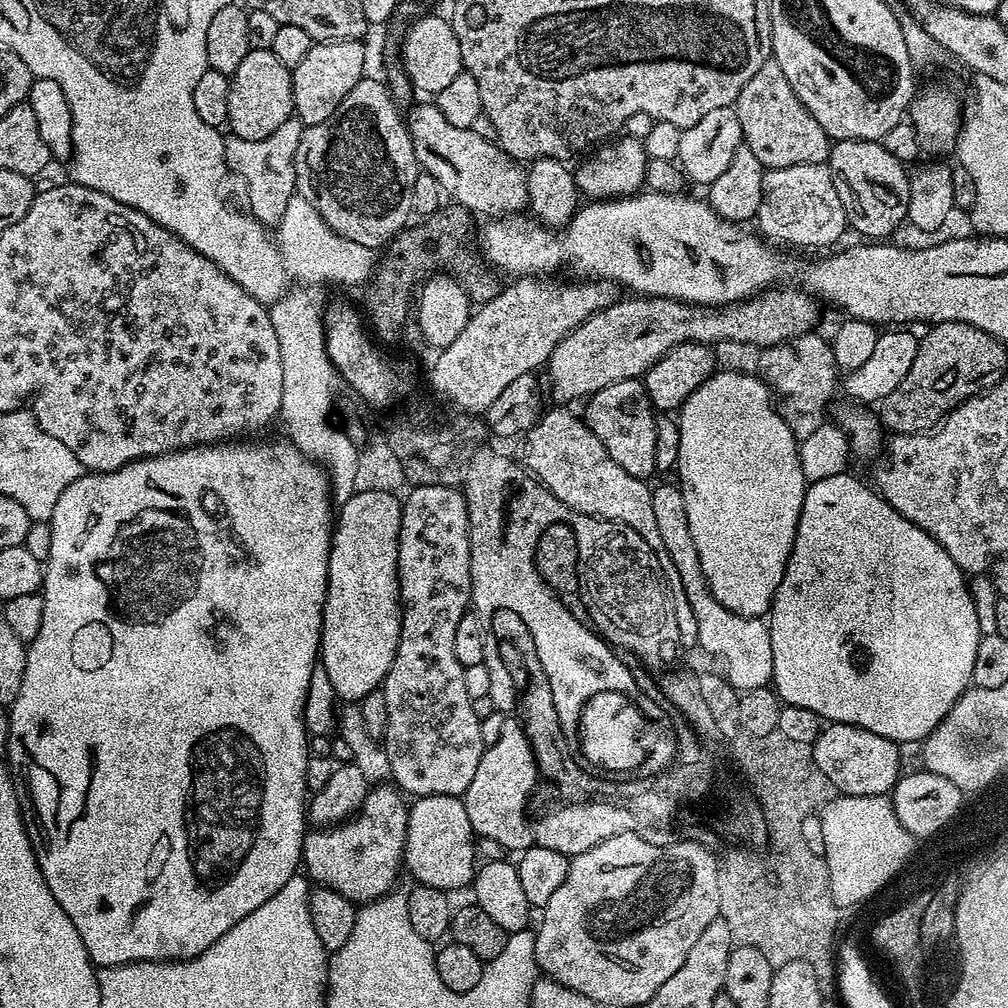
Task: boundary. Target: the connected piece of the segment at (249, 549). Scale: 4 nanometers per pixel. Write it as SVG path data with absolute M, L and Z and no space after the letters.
M287 439L264 440L261 444L236 444L240 442L221 442L195 448L179 448L176 452L163 452L161 456L145 456L113 472L88 472L78 477L58 498L51 518L50 558L44 569L44 609L42 610L42 630L27 645L28 661L22 678L22 690L10 706L10 738L6 763L16 786L16 797L20 803L20 813L32 843L42 878L50 886L50 894L58 898L58 906L70 914L70 922L82 934L86 942L88 956L93 965L109 968L119 964L133 964L143 960L192 960L202 954L211 944L218 942L226 930L230 930L246 914L254 914L262 902L274 898L290 878L297 875L304 854L306 835L306 762L310 755L304 718L304 703L310 686L310 674L318 667L320 655L320 627L324 613L324 595L328 589L328 555L332 549L334 531L334 501L330 491L330 477L323 463L313 457L305 456L301 448Z

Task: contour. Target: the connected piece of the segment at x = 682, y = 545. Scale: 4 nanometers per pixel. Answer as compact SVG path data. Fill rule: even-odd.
M660 484L652 488L654 502L654 518L658 525L658 535L666 546L666 554L670 554L671 571L681 579L680 592L686 602L690 602L690 610L694 610L694 618L698 621L699 651L709 652L714 659L720 660L722 675L741 692L769 687L774 670L774 650L770 650L770 630L763 619L742 616L738 612L726 610L710 590L706 578L702 574L702 566L698 562L698 550L694 550L694 538L690 538L690 522L686 518L686 498L682 498L682 490L675 484Z

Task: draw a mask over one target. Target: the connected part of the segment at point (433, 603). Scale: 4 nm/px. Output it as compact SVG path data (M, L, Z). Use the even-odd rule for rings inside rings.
M440 484L413 487L403 497L396 573L400 579L402 609L400 641L382 685L389 715L382 747L390 758L391 779L401 793L412 798L463 797L478 770L485 744L480 733L481 720L474 714L473 697L468 694L468 684L464 681L466 670L458 662L458 654L454 654L454 630L458 630L458 622L462 622L472 603L468 504L459 487Z

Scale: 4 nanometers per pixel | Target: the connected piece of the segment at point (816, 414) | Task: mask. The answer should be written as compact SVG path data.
M810 331L805 336L783 340L781 344L759 349L758 352L760 379L777 397L788 396L784 405L779 405L778 411L786 426L790 426L790 434L794 434L797 442L809 438L810 434L825 424L824 407L831 402L836 388L838 392L838 369L834 362L834 350L825 337L823 340L816 335L815 331Z

